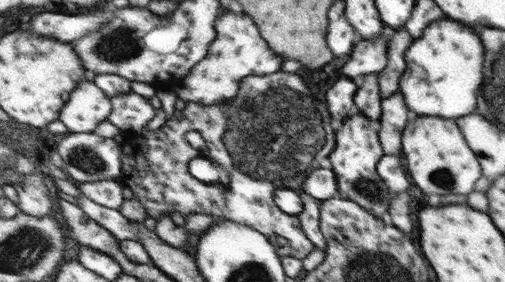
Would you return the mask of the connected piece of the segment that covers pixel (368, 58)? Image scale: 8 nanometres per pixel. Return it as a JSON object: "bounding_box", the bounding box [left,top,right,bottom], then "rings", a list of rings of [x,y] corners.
{"bounding_box":[341,28,393,81],"rings":[[[387,28],[374,40],[358,40],[352,55],[341,65],[343,77],[360,81],[366,75],[382,72],[389,63],[388,45],[393,33]]]}

